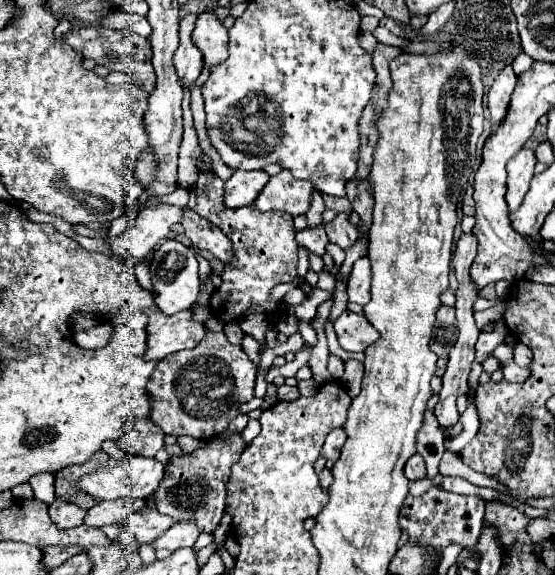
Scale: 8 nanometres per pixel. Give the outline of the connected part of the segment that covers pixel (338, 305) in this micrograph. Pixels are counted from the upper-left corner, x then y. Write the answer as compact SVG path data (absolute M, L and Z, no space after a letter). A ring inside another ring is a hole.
M337 282L337 290L335 290L335 296L333 296L333 310L331 310L331 316L329 320L335 322L335 318L347 308L347 294L345 294L345 282Z

